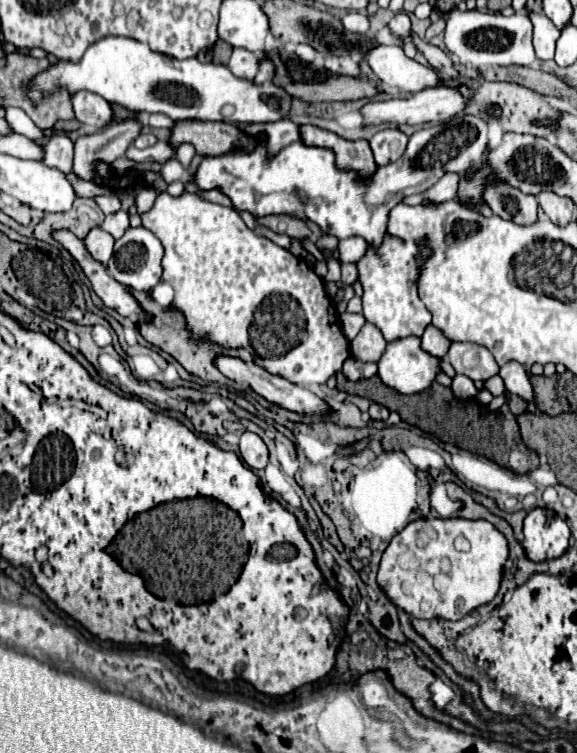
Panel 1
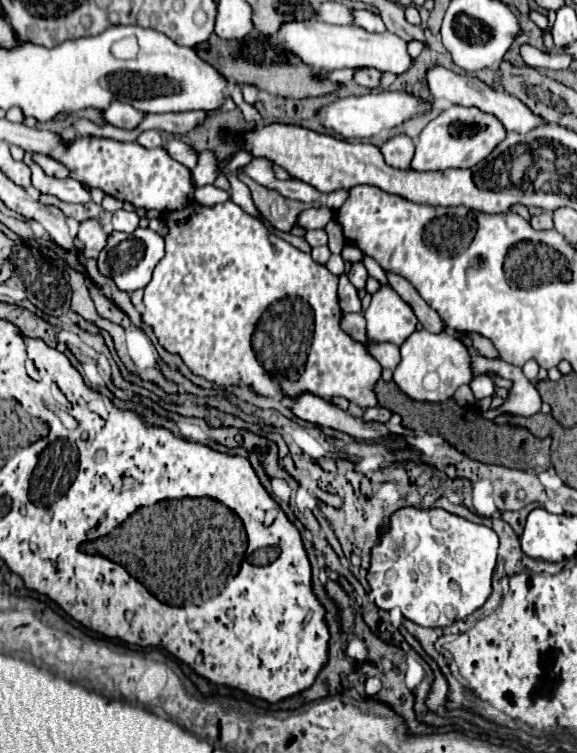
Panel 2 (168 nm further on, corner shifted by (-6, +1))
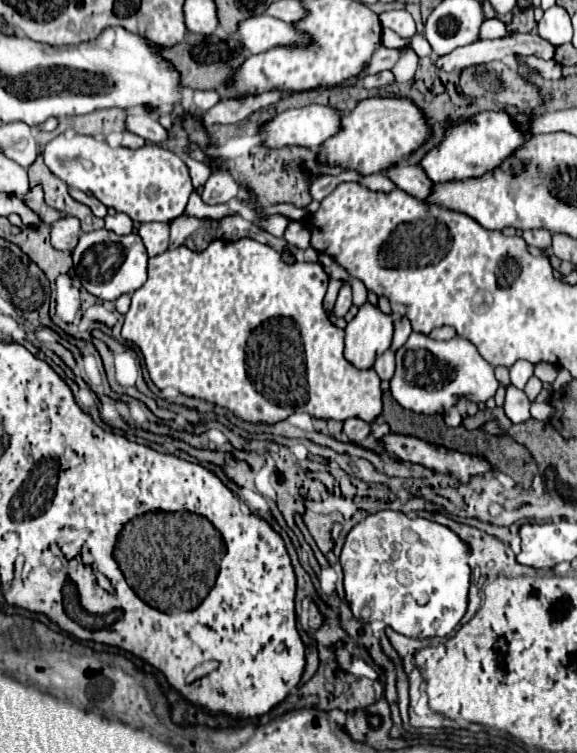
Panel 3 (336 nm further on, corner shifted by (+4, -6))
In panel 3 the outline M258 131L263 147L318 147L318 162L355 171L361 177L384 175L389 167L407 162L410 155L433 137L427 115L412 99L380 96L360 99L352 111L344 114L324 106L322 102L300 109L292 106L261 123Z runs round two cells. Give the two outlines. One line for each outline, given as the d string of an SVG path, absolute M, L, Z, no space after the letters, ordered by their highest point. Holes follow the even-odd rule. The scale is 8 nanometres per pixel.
M372 96L360 99L352 111L342 114L340 130L318 146L316 159L330 167L355 171L361 177L384 175L389 167L407 162L432 137L427 115L412 99Z
M319 102L318 105L300 107L300 109L295 109L295 106L292 106L286 111L276 113L274 117L270 118L268 121L265 121L265 123L261 123L261 125L258 127L259 135L261 136L261 145L271 149L280 149L288 145L298 145L298 147L318 147L321 143L326 141L326 139L332 138L332 135L338 133L340 130L341 117L341 112L336 112L335 109L324 106L322 102Z

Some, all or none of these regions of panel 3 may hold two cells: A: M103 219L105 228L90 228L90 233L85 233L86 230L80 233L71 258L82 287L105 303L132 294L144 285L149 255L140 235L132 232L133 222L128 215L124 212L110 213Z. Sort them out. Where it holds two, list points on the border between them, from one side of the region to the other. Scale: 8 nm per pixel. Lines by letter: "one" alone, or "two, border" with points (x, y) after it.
A: two, border (105, 228), (113, 230), (117, 234), (132, 233)

